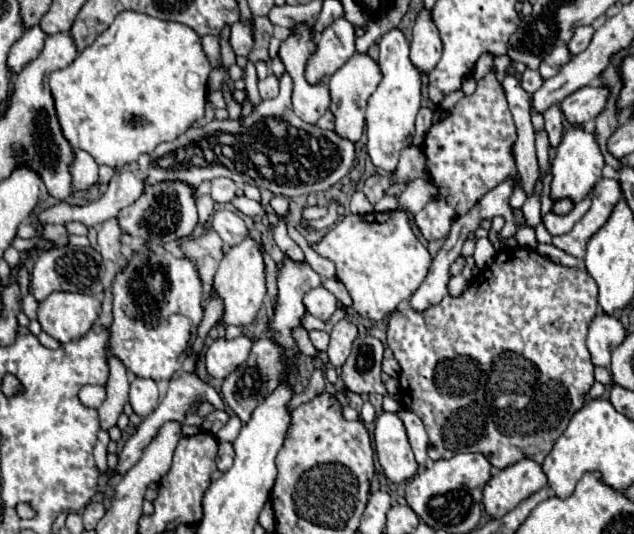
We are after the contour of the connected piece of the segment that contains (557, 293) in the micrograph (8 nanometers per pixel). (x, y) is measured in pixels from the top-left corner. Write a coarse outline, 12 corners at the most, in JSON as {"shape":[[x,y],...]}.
{"shape":[[502,248],[390,314],[432,460],[548,456],[594,384],[598,286]]}

